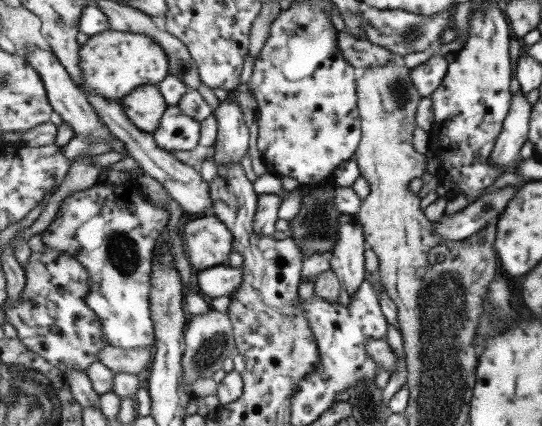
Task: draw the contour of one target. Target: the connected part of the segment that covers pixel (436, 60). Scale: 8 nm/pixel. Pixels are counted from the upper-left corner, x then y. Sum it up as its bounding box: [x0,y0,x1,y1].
[412,53,450,96]

